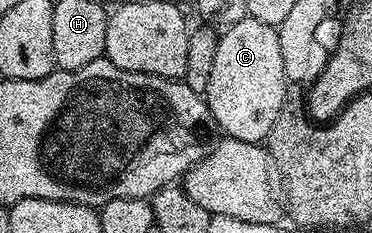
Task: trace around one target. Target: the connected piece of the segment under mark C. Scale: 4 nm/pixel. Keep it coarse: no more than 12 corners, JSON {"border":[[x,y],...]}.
{"border":[[278,29],[219,34],[203,96],[221,134],[260,143],[289,86]]}

